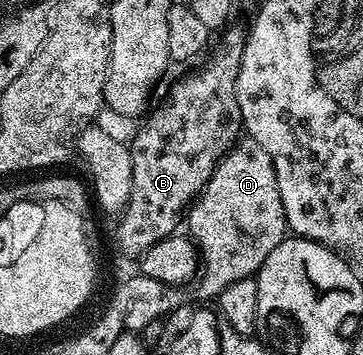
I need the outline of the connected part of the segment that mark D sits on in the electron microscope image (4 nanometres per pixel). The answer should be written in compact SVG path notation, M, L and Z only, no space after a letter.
M249 137L239 138L219 162L208 185L190 204L184 219L200 256L198 291L203 300L218 296L232 281L257 276L268 253L287 238L288 228L272 157Z

